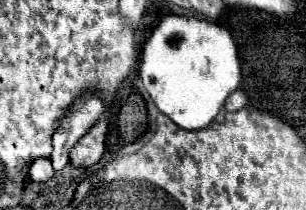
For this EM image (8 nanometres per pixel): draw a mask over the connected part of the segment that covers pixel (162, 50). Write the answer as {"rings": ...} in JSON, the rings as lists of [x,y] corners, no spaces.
{"rings":[[[163,16],[143,46],[139,76],[155,106],[179,128],[201,130],[211,124],[227,96],[241,84],[241,66],[227,26],[189,16]]]}

